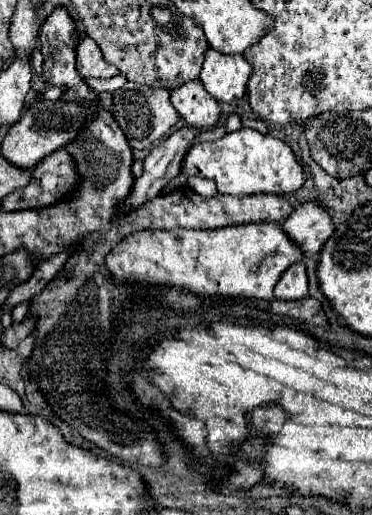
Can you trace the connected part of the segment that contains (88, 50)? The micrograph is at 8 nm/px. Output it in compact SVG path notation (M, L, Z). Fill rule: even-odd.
M83 38L77 44L77 70L83 78L87 76L99 76L99 78L109 78L119 74L119 70L103 60L103 54L93 38Z

